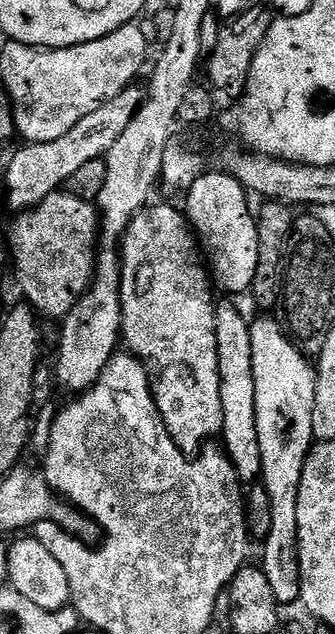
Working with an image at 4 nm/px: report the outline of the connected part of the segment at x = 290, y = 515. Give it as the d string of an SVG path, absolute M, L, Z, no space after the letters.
M275 318L260 319L251 324L250 353L256 390L256 428L262 453L262 483L253 484L246 493L245 515L253 540L264 539L264 560L258 563L266 573L266 582L274 592L277 603L287 605L300 598L300 550L298 549L298 489L302 485L302 469L314 446L314 401L316 400L316 368L299 351L297 344L282 330Z

